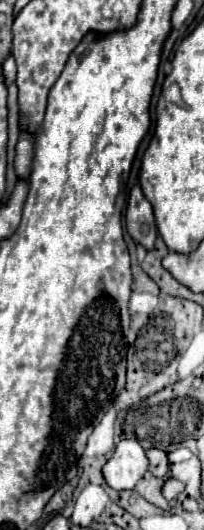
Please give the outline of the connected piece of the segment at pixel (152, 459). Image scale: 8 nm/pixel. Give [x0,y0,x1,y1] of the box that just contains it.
[147,449,167,477]

